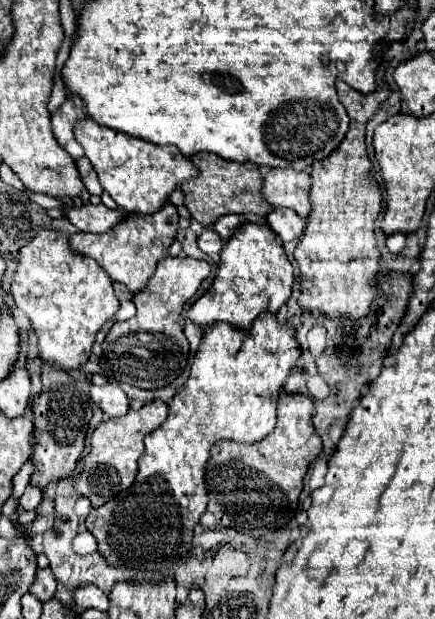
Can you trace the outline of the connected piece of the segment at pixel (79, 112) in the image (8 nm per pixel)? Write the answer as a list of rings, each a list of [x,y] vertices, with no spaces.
[[[68,95],[66,101],[52,113],[52,131],[62,149],[66,149],[74,159],[84,155],[82,145],[74,139],[76,121],[86,119],[84,103],[76,95]]]

